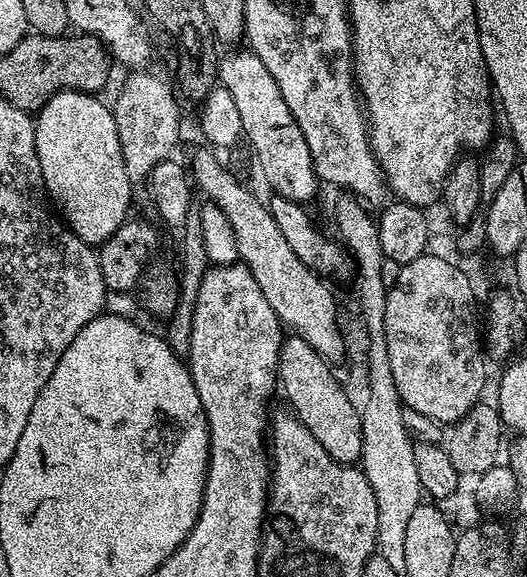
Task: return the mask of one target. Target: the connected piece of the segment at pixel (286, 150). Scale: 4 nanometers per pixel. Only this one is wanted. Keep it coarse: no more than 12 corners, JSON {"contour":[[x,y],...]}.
{"contour":[[249,49],[223,54],[245,142],[273,194],[320,180],[280,85]]}

